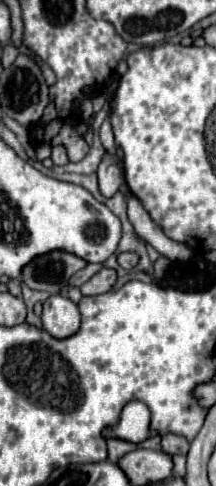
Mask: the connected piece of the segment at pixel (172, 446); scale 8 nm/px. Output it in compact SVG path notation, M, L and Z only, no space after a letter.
M164 435L162 437L162 451L166 451L168 455L176 455L176 453L188 453L188 441L180 435Z

